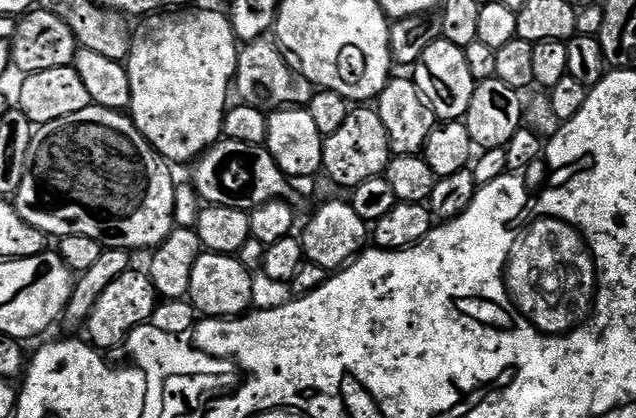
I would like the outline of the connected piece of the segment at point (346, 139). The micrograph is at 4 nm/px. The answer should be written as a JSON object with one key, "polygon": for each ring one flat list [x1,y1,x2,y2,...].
{"polygon":[[355,106,348,111,343,125,324,139,322,171,333,183,354,190,367,179,382,177,392,157,391,143,378,111,371,106]]}

